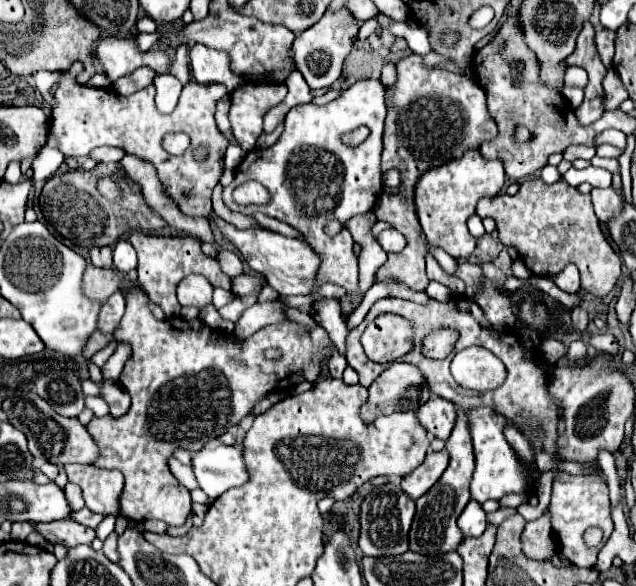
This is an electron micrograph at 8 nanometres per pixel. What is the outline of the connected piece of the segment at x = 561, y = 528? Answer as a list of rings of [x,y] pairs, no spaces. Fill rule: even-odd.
[[[560,472],[556,474],[554,478],[554,486],[552,486],[552,502],[548,506],[550,510],[550,524],[552,524],[552,532],[554,532],[554,538],[556,538],[556,548],[560,554],[564,554],[574,566],[580,566],[580,568],[594,568],[596,564],[596,556],[602,548],[602,544],[610,538],[612,530],[614,530],[614,522],[610,518],[610,500],[608,500],[608,486],[606,486],[606,478],[602,476],[570,476],[566,472]],[[590,526],[598,526],[604,530],[604,540],[600,546],[596,548],[588,548],[582,540],[582,534],[586,532],[586,528]]]

